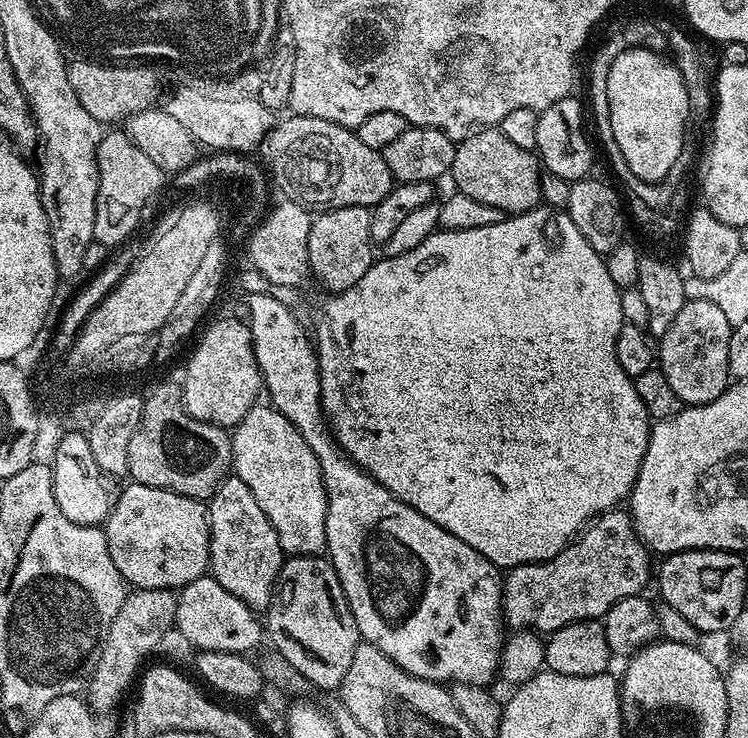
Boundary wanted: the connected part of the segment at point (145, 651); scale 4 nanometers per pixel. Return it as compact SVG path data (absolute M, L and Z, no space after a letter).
M138 588L125 595L118 614L114 614L114 622L110 622L110 630L106 630L100 644L96 667L86 681L86 699L93 712L103 714L118 707L124 691L133 687L145 663L143 660L163 642L168 631L173 631L176 597L177 593L170 588Z

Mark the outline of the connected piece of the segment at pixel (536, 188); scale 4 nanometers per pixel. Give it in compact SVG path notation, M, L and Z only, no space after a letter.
M499 127L481 128L473 136L459 141L450 173L455 191L474 198L474 202L486 202L486 206L498 206L506 214L528 212L541 203L540 172L542 165L533 150L522 150L508 141Z

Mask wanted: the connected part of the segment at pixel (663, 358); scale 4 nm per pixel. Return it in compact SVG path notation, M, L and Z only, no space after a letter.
M687 299L682 310L678 310L670 330L659 337L658 367L662 374L666 374L666 382L670 382L674 394L678 394L681 405L714 402L714 398L728 389L732 326L726 322L726 314L722 314L714 302Z

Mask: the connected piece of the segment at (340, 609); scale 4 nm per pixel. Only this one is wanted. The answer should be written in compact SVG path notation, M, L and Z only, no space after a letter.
M323 555L288 556L280 567L266 615L266 636L272 639L271 647L310 681L313 689L339 689L346 670L350 670L354 650L362 641L331 560Z

